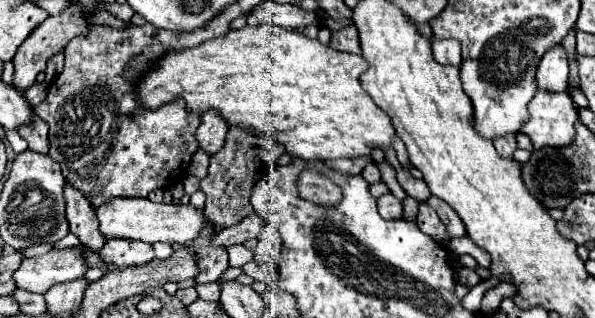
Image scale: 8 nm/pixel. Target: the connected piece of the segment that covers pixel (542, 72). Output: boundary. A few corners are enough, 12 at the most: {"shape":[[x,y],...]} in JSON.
{"shape":[[555,46],[535,74],[539,90],[565,92],[569,64]]}

